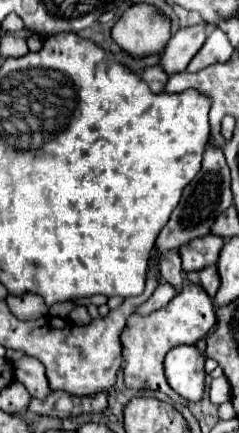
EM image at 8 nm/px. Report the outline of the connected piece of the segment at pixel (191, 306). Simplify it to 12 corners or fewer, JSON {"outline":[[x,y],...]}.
{"outline":[[186,285],[166,307],[130,315],[124,385],[180,397],[164,357],[214,327],[212,299]]}

